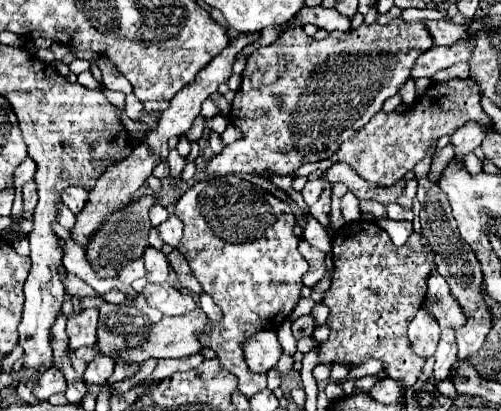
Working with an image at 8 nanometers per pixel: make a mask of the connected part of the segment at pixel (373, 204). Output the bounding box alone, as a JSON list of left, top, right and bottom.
[360,200,387,218]

